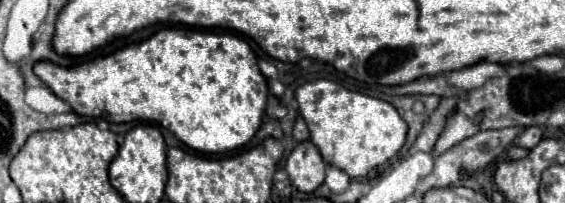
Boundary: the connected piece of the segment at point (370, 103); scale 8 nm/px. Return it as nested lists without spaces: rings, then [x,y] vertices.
[[[318,79],[298,87],[296,101],[310,129],[310,141],[318,147],[324,161],[346,171],[350,177],[364,177],[370,169],[394,157],[404,145],[408,125],[398,111],[382,99],[348,91],[328,79]]]

